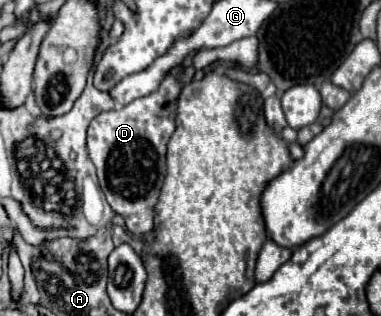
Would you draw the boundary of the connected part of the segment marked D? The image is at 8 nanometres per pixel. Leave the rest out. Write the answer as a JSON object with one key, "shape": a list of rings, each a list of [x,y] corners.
{"shape":[[[188,66],[180,76],[168,74],[160,88],[144,98],[138,98],[122,110],[98,114],[88,128],[88,152],[98,170],[100,186],[112,210],[126,220],[126,230],[134,236],[144,236],[152,230],[154,206],[158,202],[166,174],[166,136],[176,130],[176,108],[182,86],[194,78],[194,66]]]}

